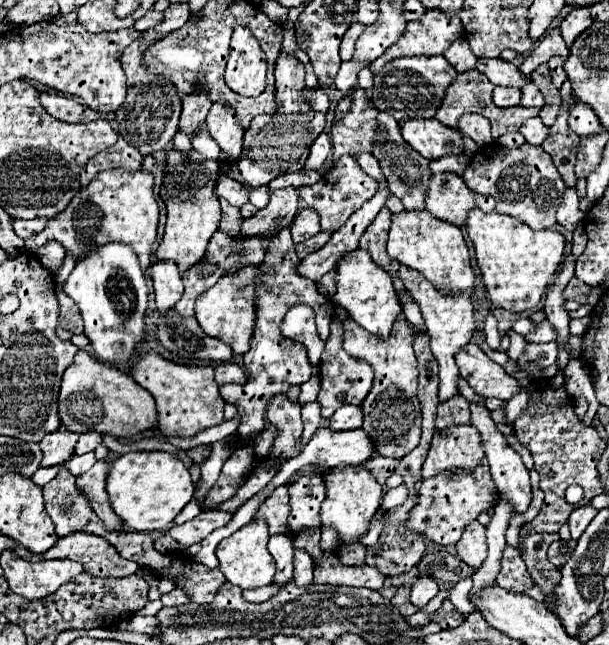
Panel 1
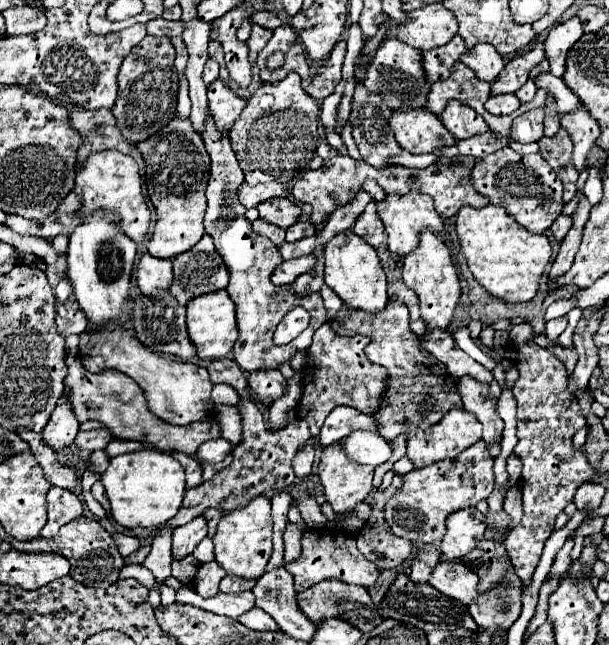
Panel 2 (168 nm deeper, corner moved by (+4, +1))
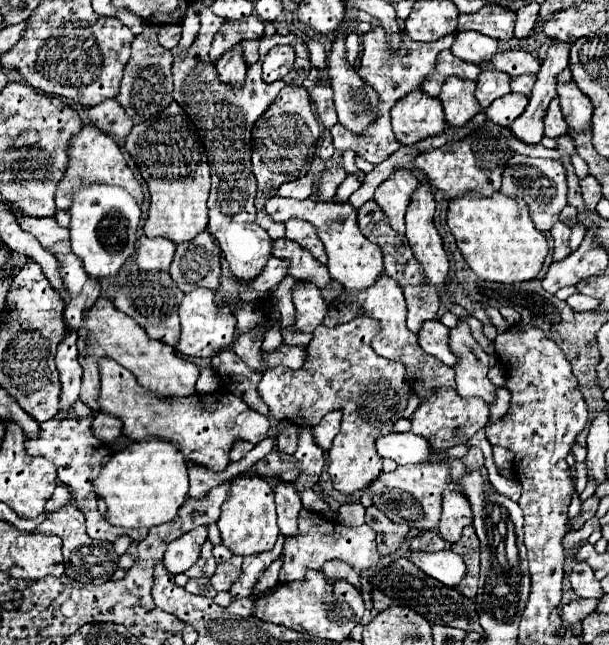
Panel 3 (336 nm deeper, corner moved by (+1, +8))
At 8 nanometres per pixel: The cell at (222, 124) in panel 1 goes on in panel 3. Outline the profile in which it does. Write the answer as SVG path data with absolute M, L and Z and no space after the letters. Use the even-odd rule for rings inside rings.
M233 45L233 49L223 53L223 57L215 63L215 67L219 73L219 81L223 85L229 85L233 89L243 87L247 65L243 61L243 53L239 53L239 45Z

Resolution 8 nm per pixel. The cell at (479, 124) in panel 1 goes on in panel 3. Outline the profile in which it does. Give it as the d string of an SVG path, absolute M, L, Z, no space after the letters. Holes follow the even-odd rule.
M449 77L439 95L447 125L463 127L467 125L477 113L481 113L481 105L475 99L475 81L463 81L457 77Z

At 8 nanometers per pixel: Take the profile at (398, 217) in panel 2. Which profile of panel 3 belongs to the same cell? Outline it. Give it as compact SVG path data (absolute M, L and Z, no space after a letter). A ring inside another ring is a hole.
M401 167L375 191L377 205L383 209L393 231L397 231L399 235L405 235L405 211L417 187L419 187L417 175L411 169Z

